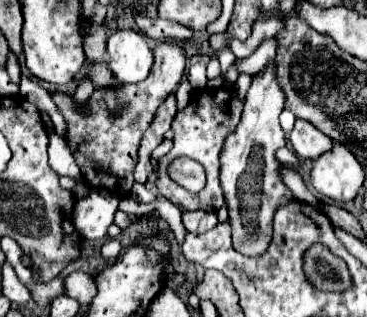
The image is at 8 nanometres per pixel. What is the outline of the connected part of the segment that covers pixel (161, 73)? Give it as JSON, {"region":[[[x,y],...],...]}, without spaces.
{"region":[[[160,43],[154,47],[154,65],[150,75],[138,83],[120,83],[114,87],[98,87],[86,103],[88,115],[78,113],[74,97],[62,91],[52,91],[50,97],[68,123],[68,149],[82,171],[82,179],[90,189],[106,189],[120,199],[130,197],[134,185],[134,167],[138,163],[138,147],[144,131],[156,117],[156,109],[164,97],[178,89],[186,65],[186,55],[176,43]]]}

